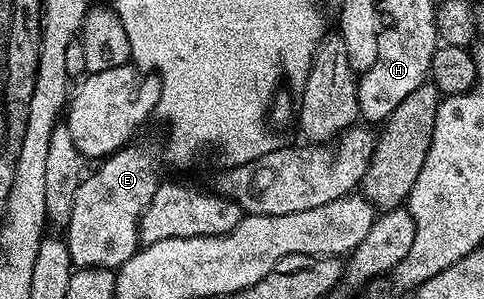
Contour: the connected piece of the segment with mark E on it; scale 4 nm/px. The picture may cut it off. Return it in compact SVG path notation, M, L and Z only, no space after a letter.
M127 144L116 153L101 162L102 165L94 174L83 176L80 187L76 191L76 203L72 203L72 219L65 226L64 240L70 252L71 262L79 269L112 269L128 260L140 248L138 240L138 224L152 203L152 195L156 195L160 184L158 177L158 157L150 145Z

